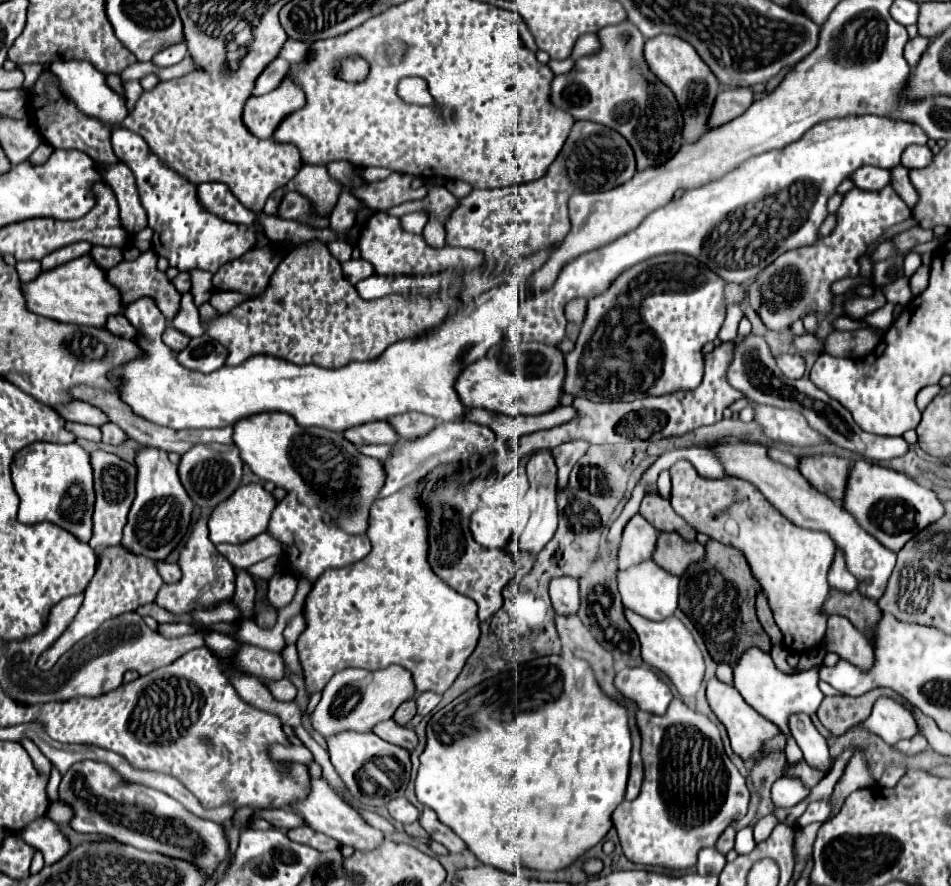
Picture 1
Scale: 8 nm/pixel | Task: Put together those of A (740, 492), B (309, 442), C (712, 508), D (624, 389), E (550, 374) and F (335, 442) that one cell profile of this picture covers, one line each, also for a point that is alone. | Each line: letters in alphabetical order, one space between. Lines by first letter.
A C
B F
D
E

